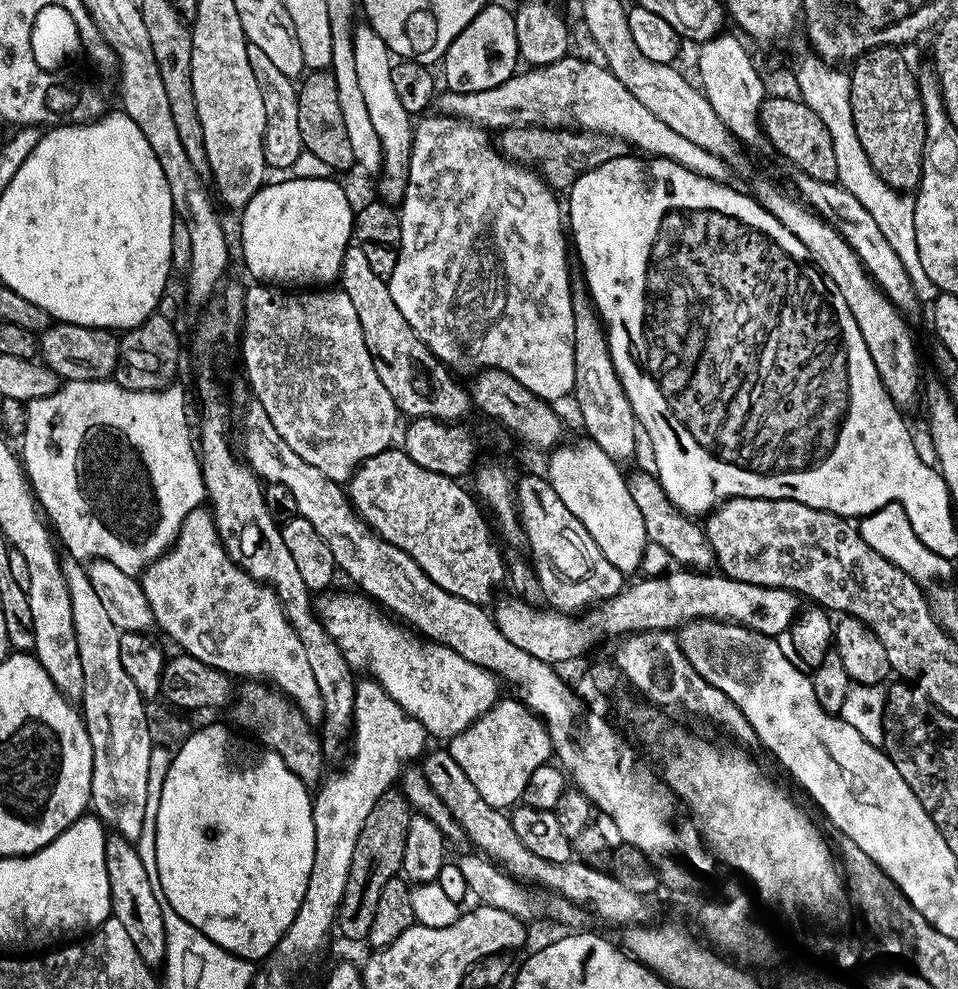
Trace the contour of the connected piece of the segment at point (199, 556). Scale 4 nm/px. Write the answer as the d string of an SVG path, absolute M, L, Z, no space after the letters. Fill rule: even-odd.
M207 507L195 508L182 522L172 547L144 569L142 583L146 602L150 602L155 627L160 627L180 647L177 649L198 658L198 662L206 662L206 666L214 666L219 672L227 672L233 678L244 676L240 678L267 682L287 696L305 720L323 721L322 694L318 694L318 682L314 682L306 650L302 650L302 642L298 642L298 634L294 634L276 593L267 584L261 584L242 571L228 557L220 545L216 523Z

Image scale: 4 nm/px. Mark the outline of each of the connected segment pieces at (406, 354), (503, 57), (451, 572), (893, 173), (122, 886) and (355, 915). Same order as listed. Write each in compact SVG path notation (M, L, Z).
M349 246L342 258L339 287L350 297L350 303L358 313L358 322L362 322L362 338L366 338L366 350L370 350L374 370L382 378L382 386L390 390L394 398L397 413L405 417L425 416L445 422L460 422L470 409L470 396L460 384L452 381L453 373L423 344L414 334L410 322L402 318L402 310L394 306L390 298L387 280L378 278L366 254L355 246Z
M490 2L447 48L442 61L445 87L456 93L476 93L478 90L493 89L515 75L518 61L515 13L510 8L508 10L496 2Z
M393 446L382 454L374 454L374 458L366 458L356 467L352 479L347 481L346 495L361 520L383 540L410 554L410 558L422 566L430 582L438 582L446 594L454 594L466 602L484 606L489 603L488 599L491 601L497 595L496 587L505 583L506 556L503 551L500 553L501 545L481 505L474 499L473 493L469 489L467 492L460 483L459 479L446 474L422 470L418 462L405 454L403 447Z
M896 46L875 48L851 65L850 110L854 114L858 142L862 142L862 150L866 150L866 158L870 158L870 166L874 166L878 178L899 192L912 194L920 187L920 171L924 165L924 146L928 143L928 135L917 73L912 73L907 58L900 52L903 51Z
M115 834L108 836L106 875L110 878L111 919L122 922L126 934L130 934L130 942L134 942L134 950L138 950L138 958L142 958L142 962L146 962L148 968L159 969L165 963L166 957L166 922L164 921L166 908L158 895L153 873L146 866L142 866L142 858L133 841Z
M389 790L374 802L374 810L362 822L362 834L358 834L358 846L354 846L354 858L350 862L350 874L346 878L346 890L336 911L335 927L348 940L367 941L370 922L374 922L374 909L382 895L382 886L400 872L402 850L406 847L406 826L413 816L413 809L403 791Z

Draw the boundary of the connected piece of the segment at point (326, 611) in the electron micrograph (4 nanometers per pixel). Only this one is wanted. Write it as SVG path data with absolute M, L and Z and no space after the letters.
M325 591L315 601L314 611L320 623L344 653L349 668L361 668L380 684L406 715L413 716L424 727L429 737L437 736L441 742L447 742L496 705L501 685L495 674L474 666L474 662L466 662L462 654L454 654L445 644L425 643L419 635L403 627L395 628L369 597L355 591L336 591Z

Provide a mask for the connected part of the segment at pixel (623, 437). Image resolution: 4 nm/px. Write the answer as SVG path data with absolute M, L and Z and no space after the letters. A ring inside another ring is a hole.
M576 276L571 279L571 310L574 313L574 386L572 387L572 399L580 412L582 424L586 430L585 435L602 450L606 451L608 457L617 464L624 464L630 459L636 450L636 432L638 436L638 425L636 415L633 414L633 407L626 398L625 388L614 370L613 360L610 358L607 333L599 313L595 309L591 296L587 291L587 285L583 277Z

